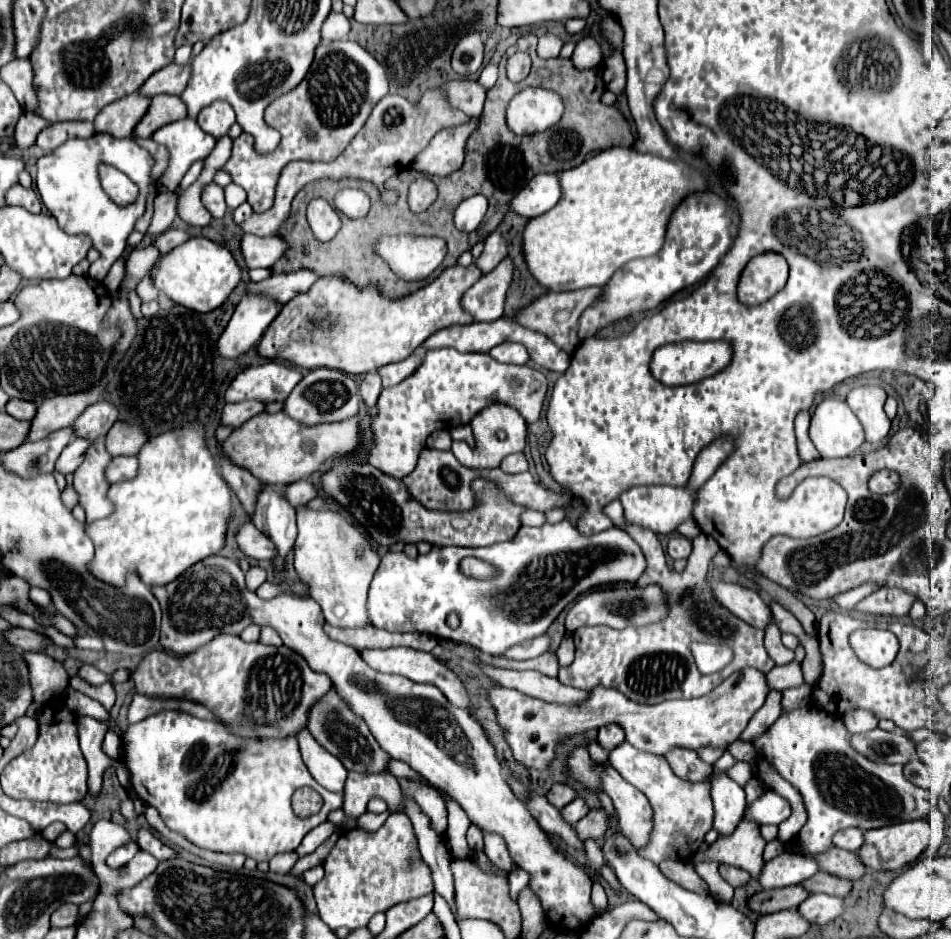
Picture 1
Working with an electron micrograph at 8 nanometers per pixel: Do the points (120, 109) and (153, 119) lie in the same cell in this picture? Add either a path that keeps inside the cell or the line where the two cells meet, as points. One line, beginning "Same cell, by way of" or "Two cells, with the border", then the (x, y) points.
Two cells, with the border (133, 135), (133, 130), (141, 121), (141, 118), (143, 118), (143, 116), (145, 116), (145, 114), (147, 113), (147, 110), (151, 105), (152, 99)

